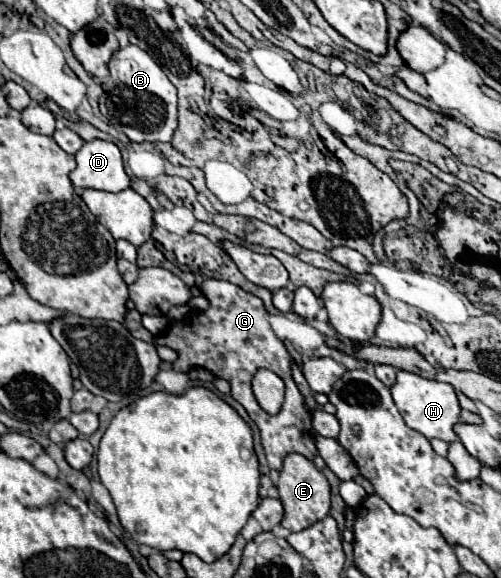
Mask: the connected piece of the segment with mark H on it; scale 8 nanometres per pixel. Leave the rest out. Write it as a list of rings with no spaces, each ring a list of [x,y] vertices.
[[[399,370],[397,372],[397,382],[391,388],[393,400],[401,412],[401,416],[405,418],[407,426],[421,432],[425,438],[441,438],[445,442],[455,442],[457,434],[453,432],[453,426],[459,422],[459,400],[457,394],[453,390],[451,384],[445,382],[437,382],[437,380],[427,380],[421,378],[417,374]]]

